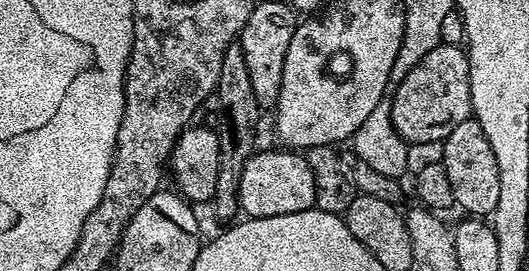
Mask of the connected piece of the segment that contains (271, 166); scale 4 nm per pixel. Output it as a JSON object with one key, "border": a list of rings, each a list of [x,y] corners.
{"border":[[[256,150],[242,170],[239,190],[239,211],[248,218],[274,218],[278,214],[298,214],[302,210],[313,207],[316,202],[314,174],[310,174],[307,159],[296,150],[280,150],[284,152],[262,152]]]}

